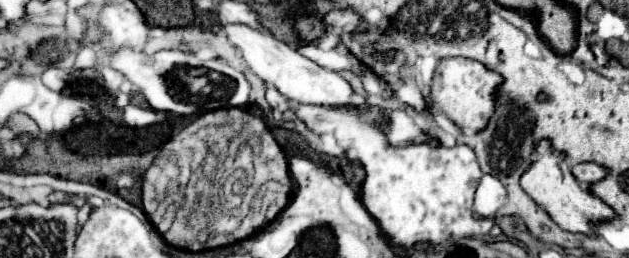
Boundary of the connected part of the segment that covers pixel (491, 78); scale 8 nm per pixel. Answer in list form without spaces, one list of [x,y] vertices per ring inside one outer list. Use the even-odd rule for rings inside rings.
[[[445,57],[435,67],[431,99],[457,127],[465,127],[479,133],[487,127],[491,115],[495,113],[499,85],[503,85],[503,77],[495,71],[489,71],[479,61],[465,59],[465,57]]]

